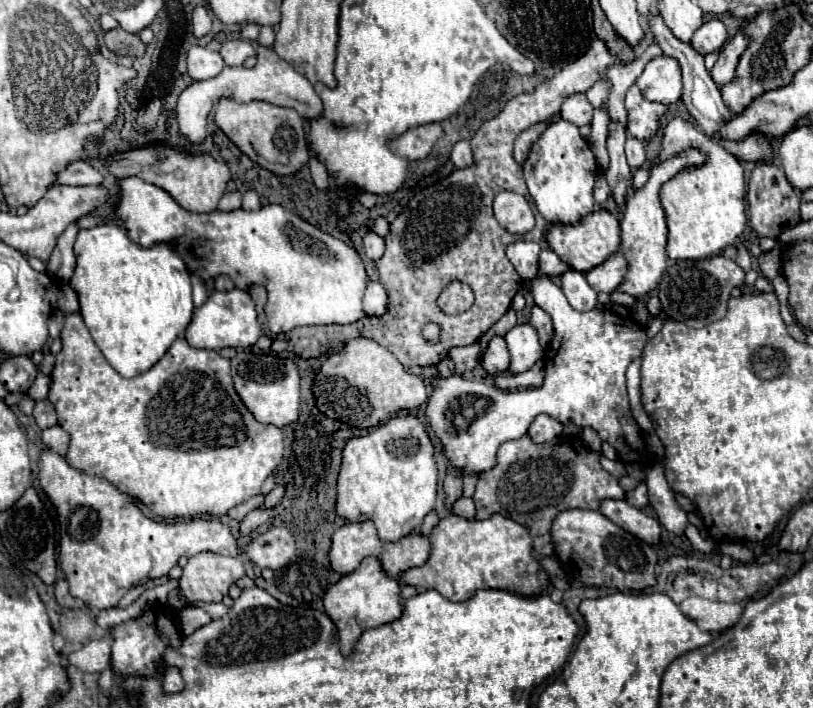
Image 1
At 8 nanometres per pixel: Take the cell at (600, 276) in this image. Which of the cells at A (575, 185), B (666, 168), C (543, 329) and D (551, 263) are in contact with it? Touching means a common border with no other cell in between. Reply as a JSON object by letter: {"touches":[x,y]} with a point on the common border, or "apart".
{"A":"apart","B":{"touches":[626,269]},"C":"apart","D":"apart"}

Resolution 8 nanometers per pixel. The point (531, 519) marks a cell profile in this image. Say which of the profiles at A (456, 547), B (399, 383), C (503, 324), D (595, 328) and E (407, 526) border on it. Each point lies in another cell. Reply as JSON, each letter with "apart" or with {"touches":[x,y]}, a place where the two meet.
{"A":{"touches":[517,523]},"B":"apart","C":"apart","D":{"touches":[497,450]},"E":"apart"}

